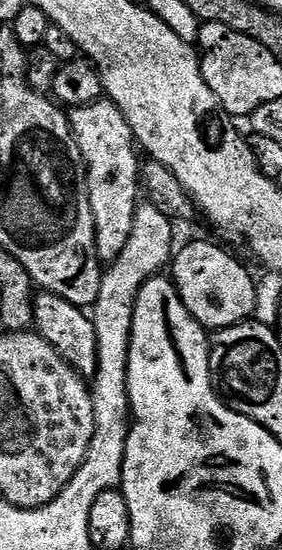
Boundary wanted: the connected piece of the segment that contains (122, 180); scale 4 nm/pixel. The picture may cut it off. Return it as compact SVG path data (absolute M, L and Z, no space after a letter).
M110 99L74 106L69 116L71 130L75 132L83 162L87 165L89 203L93 207L99 259L100 262L110 263L121 255L121 251L125 251L125 243L129 243L137 202L140 200L141 160L137 142L125 115Z

